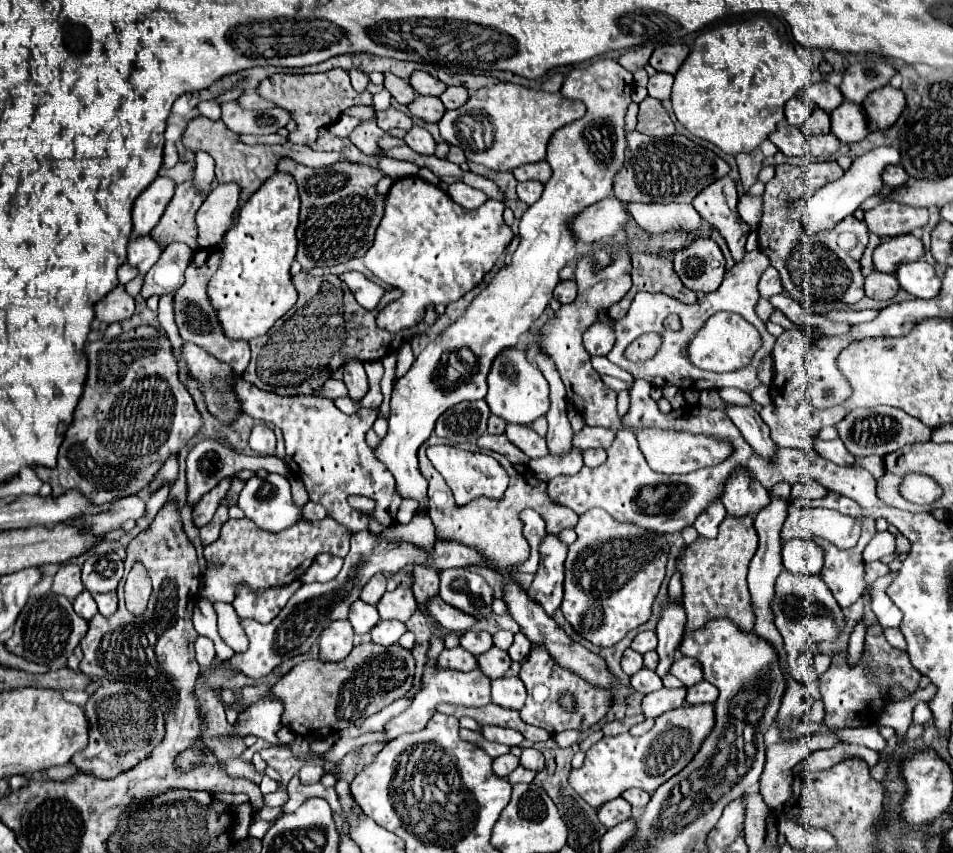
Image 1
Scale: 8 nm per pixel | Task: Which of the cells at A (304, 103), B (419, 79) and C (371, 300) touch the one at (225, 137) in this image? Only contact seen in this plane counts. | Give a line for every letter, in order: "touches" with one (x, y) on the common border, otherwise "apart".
A: touches (297, 143)
B: apart
C: apart

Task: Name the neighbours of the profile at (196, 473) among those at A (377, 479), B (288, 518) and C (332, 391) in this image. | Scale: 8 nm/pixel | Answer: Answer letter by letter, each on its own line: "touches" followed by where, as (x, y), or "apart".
A: touches (287, 466)
B: touches (279, 474)
C: apart

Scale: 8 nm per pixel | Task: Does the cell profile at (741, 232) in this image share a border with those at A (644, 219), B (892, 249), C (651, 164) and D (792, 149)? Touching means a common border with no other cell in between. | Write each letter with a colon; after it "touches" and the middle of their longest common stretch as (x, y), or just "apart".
A: touches (697, 212)
B: apart
C: touches (708, 186)
D: apart

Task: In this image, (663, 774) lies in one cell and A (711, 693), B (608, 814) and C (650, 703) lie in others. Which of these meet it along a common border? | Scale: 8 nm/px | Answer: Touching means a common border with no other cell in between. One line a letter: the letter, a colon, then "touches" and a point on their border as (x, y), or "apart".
A: touches (699, 704)
B: touches (609, 800)
C: touches (669, 710)

